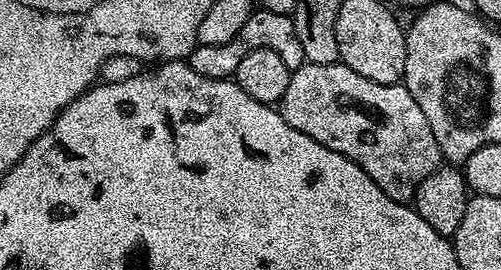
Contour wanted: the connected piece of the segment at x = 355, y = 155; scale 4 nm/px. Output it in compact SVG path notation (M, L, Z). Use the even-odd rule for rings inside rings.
M340 61L329 64L308 62L292 70L289 88L285 88L285 96L277 103L277 109L287 123L297 128L297 132L305 132L305 136L317 140L317 144L349 156L349 160L364 170L369 180L373 180L373 184L385 192L385 196L398 202L410 203L421 180L425 180L425 176L432 174L441 165L433 128L429 128L425 112L417 108L417 100L413 100L406 86L386 86L365 80L365 76L353 72L353 68L344 66Z

